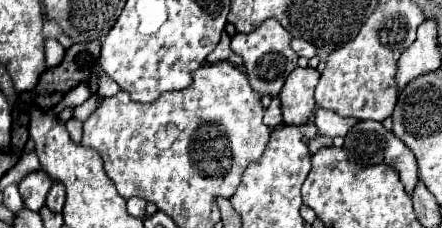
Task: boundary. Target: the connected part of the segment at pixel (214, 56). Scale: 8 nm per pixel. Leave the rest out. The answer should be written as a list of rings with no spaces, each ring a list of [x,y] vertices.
[[[223,32],[219,46],[207,56],[207,64],[217,64],[217,62],[229,62],[235,66],[241,66],[241,58],[229,48],[229,36]]]

